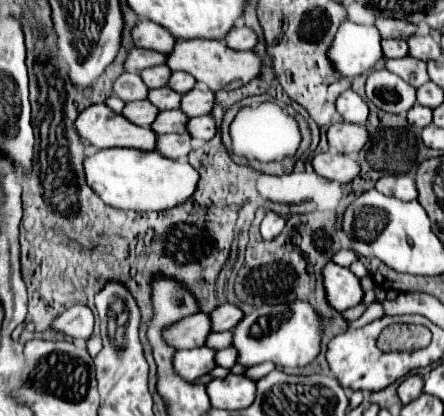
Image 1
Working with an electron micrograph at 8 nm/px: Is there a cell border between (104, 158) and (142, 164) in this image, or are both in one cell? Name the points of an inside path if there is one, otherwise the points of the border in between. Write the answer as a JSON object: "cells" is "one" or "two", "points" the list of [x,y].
{"cells":"one","points":[[122,168]]}

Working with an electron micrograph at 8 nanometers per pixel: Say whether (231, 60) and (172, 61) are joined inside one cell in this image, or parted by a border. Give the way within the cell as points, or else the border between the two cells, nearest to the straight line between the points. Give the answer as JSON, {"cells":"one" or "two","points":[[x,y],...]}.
{"cells":"one","points":[[226,65],[201,60]]}

